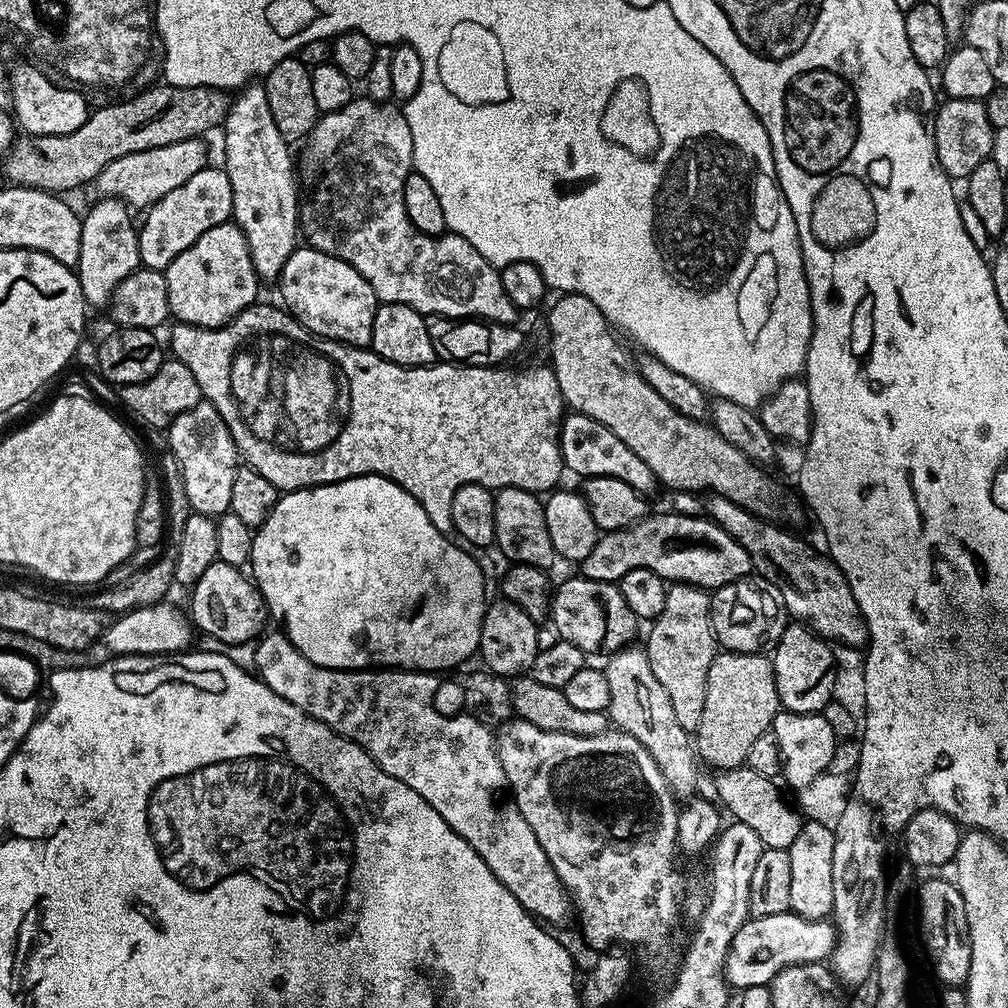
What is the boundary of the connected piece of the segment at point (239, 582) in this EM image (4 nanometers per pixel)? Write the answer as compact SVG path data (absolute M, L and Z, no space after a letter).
M217 559L210 566L206 566L206 570L202 570L195 584L191 585L190 592L192 592L191 623L197 629L200 627L206 635L213 636L224 644L244 644L248 639L251 641L261 635L265 627L264 620L266 621L264 599L260 597L260 591L256 589L255 583L241 569Z

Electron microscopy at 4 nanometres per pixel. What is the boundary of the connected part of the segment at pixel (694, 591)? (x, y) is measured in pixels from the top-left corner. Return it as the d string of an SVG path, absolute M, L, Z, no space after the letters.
M673 583L666 594L666 606L657 620L651 621L648 632L646 651L650 670L654 670L654 678L662 682L666 694L670 694L670 703L674 706L674 714L678 717L678 726L682 726L689 734L695 733L698 722L702 722L702 706L706 706L706 678L710 674L710 666L714 662L718 645L712 629L712 597L703 588L694 584Z

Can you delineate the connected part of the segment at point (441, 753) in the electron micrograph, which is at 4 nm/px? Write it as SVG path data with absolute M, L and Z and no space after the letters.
M265 631L255 641L255 644L257 643L256 649L252 652L252 660L256 663L257 668L255 668L255 671L258 673L262 683L270 686L270 690L274 690L274 694L278 694L278 698L286 698L286 702L294 702L294 706L298 706L298 710L302 710L306 714L318 718L326 726L330 726L336 731L337 736L344 736L347 740L353 740L358 746L362 746L362 750L366 750L370 754L370 758L374 758L374 762L378 762L378 766L382 770L386 770L386 774L398 778L398 782L406 782L406 786L410 786L410 790L414 790L417 794L422 794L422 798L426 798L426 802L430 802L430 806L434 806L434 810L438 810L438 814L442 814L442 818L446 818L448 825L459 836L466 838L466 842L470 842L470 846L474 846L474 850L484 859L486 866L490 866L490 870L494 870L498 882L502 882L502 886L506 886L506 890L510 890L510 894L514 894L514 898L518 898L518 902L522 902L522 906L531 916L535 916L537 920L543 922L545 925L553 926L552 924L562 923L568 915L573 915L574 905L572 898L569 896L567 889L564 888L564 884L558 878L558 874L554 870L550 858L546 856L546 850L542 848L542 842L538 842L538 838L534 836L534 830L530 828L530 822L523 817L519 809L516 808L515 803L499 804L496 801L500 796L500 791L506 788L506 779L504 777L502 762L500 761L500 753L496 751L497 737L494 735L491 727L488 727L482 721L476 720L475 716L471 714L461 714L456 717L440 714L435 706L435 696L437 690L439 690L441 681L433 673L413 672L399 668L382 668L379 666L369 666L355 670L318 666L314 662L310 662L310 658L303 656L290 642L290 638L284 635L283 631L275 631Z

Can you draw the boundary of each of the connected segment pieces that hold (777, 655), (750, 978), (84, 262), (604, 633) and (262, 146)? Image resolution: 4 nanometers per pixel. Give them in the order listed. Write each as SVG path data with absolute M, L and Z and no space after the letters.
M800 622L789 623L782 638L776 644L770 659L774 666L774 682L778 688L780 707L785 712L798 714L820 714L827 704L833 703L837 657L832 657L833 645L823 636L816 635L811 628Z
M789 910L782 914L749 918L726 954L724 979L733 989L767 986L786 966L818 964L827 961L836 944L836 926L831 919L806 920Z
M115 198L97 199L97 204L82 216L82 254L80 261L76 263L75 271L80 277L82 294L84 295L85 305L100 308L111 301L114 290L130 273L141 267L140 263L140 238L137 225L132 225L133 213L127 204Z
M576 574L569 580L564 580L560 585L555 585L550 596L550 624L555 628L559 639L568 640L574 646L578 646L586 654L592 652L608 652L615 654L623 652L633 643L636 636L638 621L630 606L626 606L626 598L622 598L622 590L619 583L611 580L591 580L582 574Z
M249 82L231 97L223 132L222 167L230 178L232 220L246 238L256 275L264 282L279 281L286 258L298 246L298 168L289 141L274 126L263 83Z

